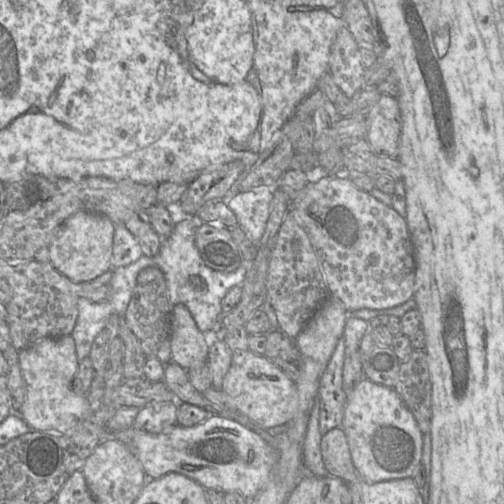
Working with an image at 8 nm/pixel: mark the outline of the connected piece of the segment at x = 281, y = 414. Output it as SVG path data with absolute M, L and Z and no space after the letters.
M249 349L232 355L231 365L224 377L221 391L233 407L261 429L288 424L298 408L295 384L264 355Z

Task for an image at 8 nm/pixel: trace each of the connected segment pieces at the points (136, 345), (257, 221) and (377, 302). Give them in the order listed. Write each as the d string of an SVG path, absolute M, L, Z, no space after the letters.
M123 317L120 318L120 329L118 337L121 338L124 345L124 379L128 380L143 377L143 369L146 361L146 356L142 350L138 338L128 327Z
M256 187L233 192L226 198L227 206L235 214L238 226L256 245L265 231L272 199L271 187Z
M326 175L317 182L308 182L298 196L289 203L289 211L306 231L313 250L316 254L319 267L326 283L329 295L338 299L348 312L359 309L382 310L399 306L414 298L415 293L415 259L411 244L410 232L406 219L399 215L391 206L388 206L369 192L357 188L345 175Z

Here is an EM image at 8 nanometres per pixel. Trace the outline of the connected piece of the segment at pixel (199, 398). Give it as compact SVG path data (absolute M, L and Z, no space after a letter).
M174 362L165 365L162 382L178 403L187 403L210 409L211 404L189 382L187 371Z

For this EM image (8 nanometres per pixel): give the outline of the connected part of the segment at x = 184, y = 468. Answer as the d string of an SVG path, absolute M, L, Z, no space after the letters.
M209 415L202 423L192 427L175 425L160 434L151 434L131 427L124 433L114 434L124 442L139 460L148 479L159 479L167 473L179 473L194 480L204 489L221 489L225 493L236 492L247 500L257 495L269 482L277 464L277 452L272 445L255 431L228 416Z

